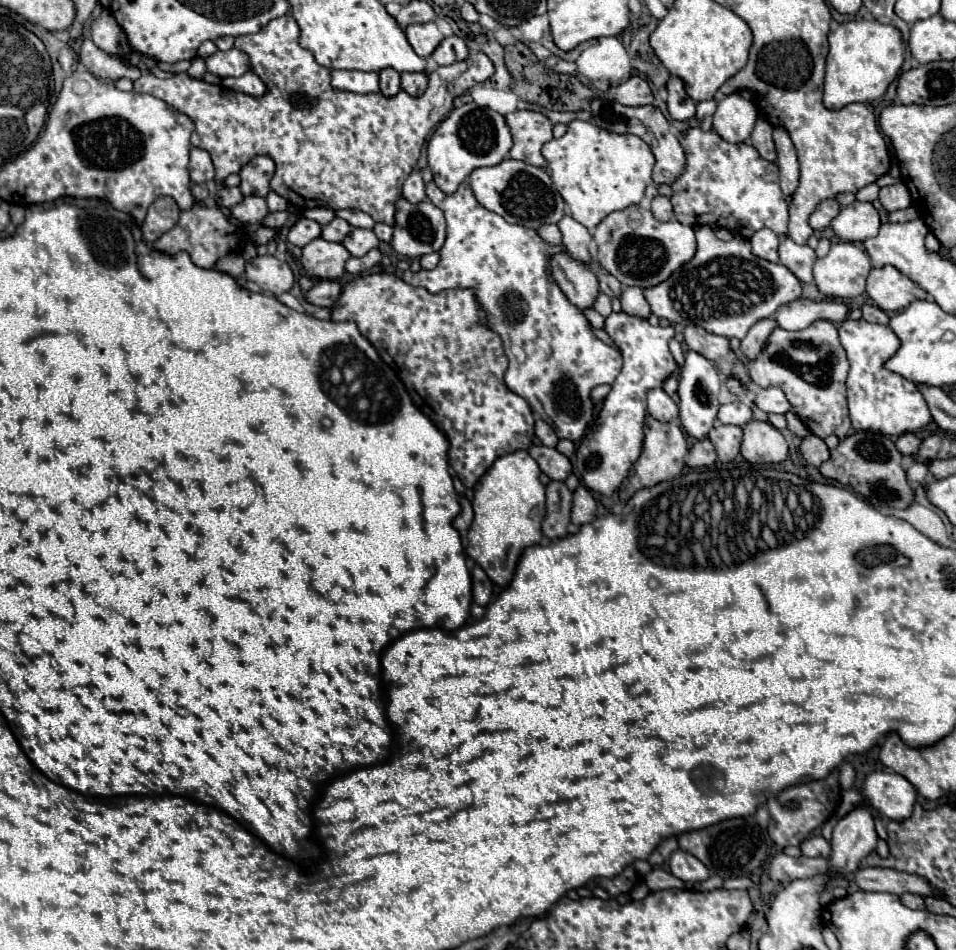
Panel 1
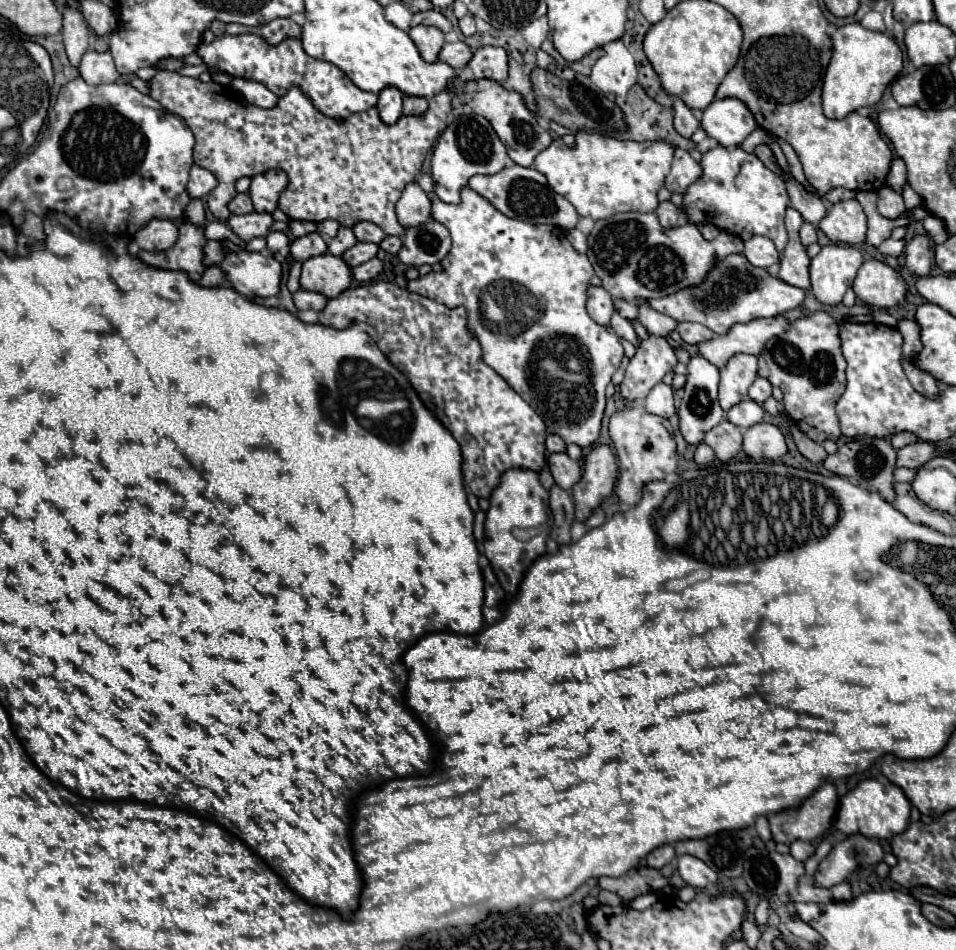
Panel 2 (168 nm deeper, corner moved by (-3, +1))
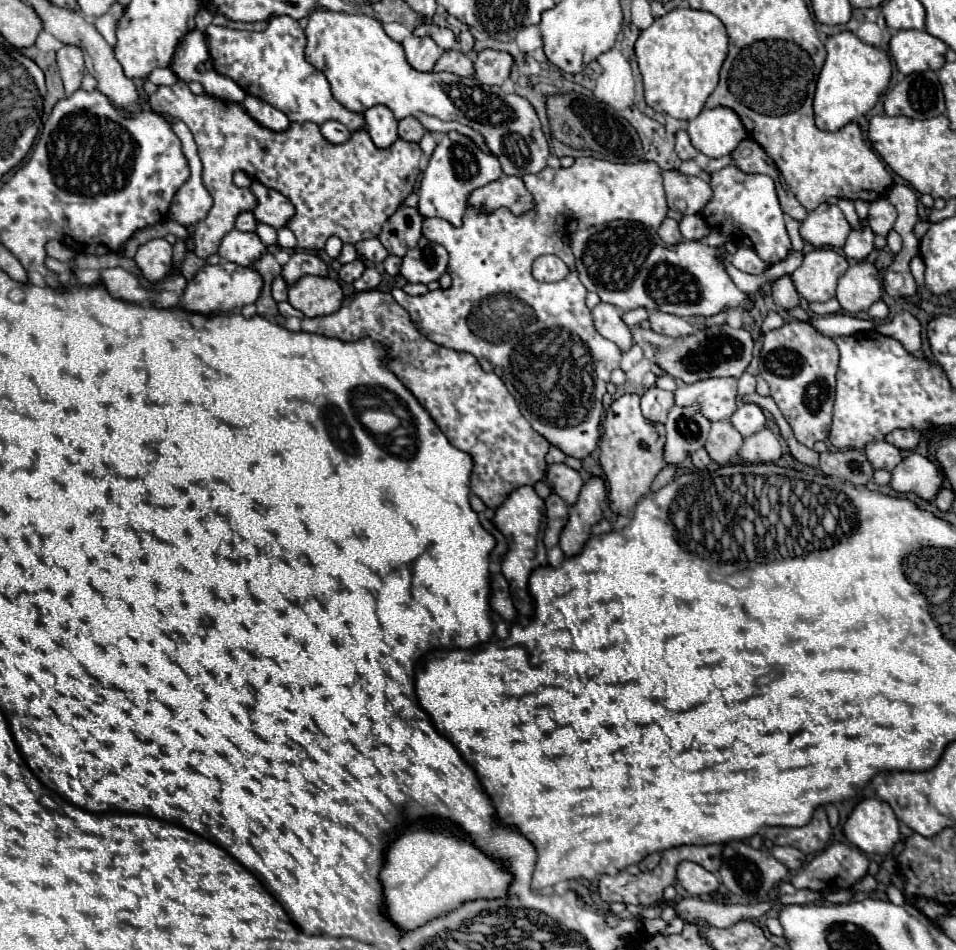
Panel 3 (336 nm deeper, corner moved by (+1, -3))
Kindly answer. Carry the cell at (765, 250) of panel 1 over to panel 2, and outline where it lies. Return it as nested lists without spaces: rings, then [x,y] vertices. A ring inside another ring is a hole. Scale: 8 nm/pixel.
[[[754,236],[746,240],[744,256],[750,260],[750,264],[760,268],[770,268],[770,270],[776,268],[776,264],[780,262],[780,252],[776,250],[774,242],[766,236]]]

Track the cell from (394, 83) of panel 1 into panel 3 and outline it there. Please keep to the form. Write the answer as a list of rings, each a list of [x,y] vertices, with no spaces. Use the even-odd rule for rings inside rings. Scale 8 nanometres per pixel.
[[[374,106],[366,114],[366,130],[378,148],[388,148],[398,140],[398,122],[386,106]]]

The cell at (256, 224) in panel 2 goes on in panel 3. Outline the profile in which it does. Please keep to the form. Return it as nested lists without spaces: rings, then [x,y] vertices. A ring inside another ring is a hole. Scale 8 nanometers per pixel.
[[[230,230],[220,244],[218,256],[234,262],[238,266],[250,266],[254,256],[262,256],[266,252],[266,246],[258,240],[256,232],[240,232],[240,230]]]

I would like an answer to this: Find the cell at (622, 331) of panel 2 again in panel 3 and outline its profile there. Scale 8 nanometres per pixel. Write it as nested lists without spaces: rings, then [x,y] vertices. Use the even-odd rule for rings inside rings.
[[[634,344],[626,354],[622,354],[622,364],[620,364],[620,368],[624,370],[624,372],[628,372],[636,362],[640,362],[644,358],[644,354],[642,354],[642,350],[638,350],[638,346]]]

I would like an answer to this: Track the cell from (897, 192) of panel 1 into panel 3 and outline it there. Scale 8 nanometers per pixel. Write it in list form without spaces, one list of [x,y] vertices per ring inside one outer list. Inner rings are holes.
[[[880,198],[870,204],[870,216],[868,216],[868,226],[874,234],[878,236],[888,236],[896,222],[896,208],[886,200]]]

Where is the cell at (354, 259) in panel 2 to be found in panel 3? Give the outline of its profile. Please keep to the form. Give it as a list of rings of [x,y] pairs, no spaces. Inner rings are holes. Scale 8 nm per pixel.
[[[354,260],[354,262],[350,262],[350,264],[344,264],[344,266],[338,270],[338,276],[340,276],[340,280],[352,284],[354,280],[358,280],[358,278],[362,276],[364,268],[366,268],[366,266],[364,266],[360,260]]]

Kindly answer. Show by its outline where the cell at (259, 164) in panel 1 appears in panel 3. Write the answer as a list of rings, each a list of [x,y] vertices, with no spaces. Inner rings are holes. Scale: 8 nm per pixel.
[[[252,180],[252,192],[258,198],[258,206],[254,210],[254,218],[258,222],[264,222],[272,228],[284,228],[288,224],[288,220],[294,216],[294,206],[292,202],[278,194],[276,190],[270,190],[266,186],[262,186],[262,182]]]

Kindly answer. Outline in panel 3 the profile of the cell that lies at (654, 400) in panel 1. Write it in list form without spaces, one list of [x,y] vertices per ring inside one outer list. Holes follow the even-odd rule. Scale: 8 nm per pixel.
[[[648,388],[642,396],[642,414],[650,422],[666,422],[670,408],[674,406],[674,394],[660,388]]]

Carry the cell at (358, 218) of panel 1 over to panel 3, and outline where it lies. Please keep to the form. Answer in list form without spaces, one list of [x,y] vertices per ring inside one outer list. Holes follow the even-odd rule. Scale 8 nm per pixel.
[[[370,238],[370,240],[362,240],[356,244],[356,250],[360,256],[372,260],[374,264],[382,264],[388,258],[386,248],[378,242],[378,238]]]

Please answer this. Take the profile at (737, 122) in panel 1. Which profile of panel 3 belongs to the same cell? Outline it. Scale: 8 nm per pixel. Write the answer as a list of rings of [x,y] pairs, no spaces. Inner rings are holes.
[[[704,108],[694,120],[690,120],[688,136],[692,146],[708,158],[726,156],[746,138],[746,130],[730,108]]]

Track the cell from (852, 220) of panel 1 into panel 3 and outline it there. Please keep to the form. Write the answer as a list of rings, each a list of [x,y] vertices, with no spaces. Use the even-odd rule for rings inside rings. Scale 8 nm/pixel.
[[[820,204],[806,220],[800,222],[800,236],[804,242],[824,248],[842,248],[850,234],[850,226],[836,204]]]

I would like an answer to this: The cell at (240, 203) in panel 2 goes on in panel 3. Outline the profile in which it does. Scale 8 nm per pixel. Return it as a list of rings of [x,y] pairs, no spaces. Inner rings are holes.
[[[242,212],[238,218],[236,218],[236,230],[240,232],[254,232],[256,230],[256,218],[252,212]]]

